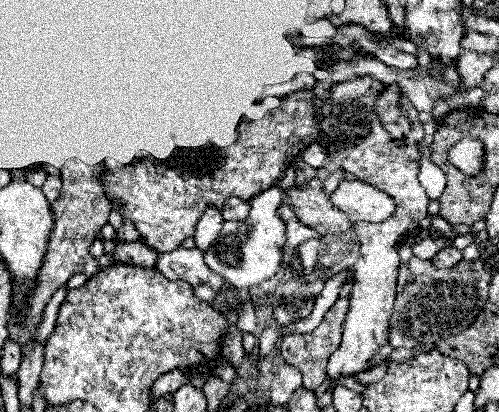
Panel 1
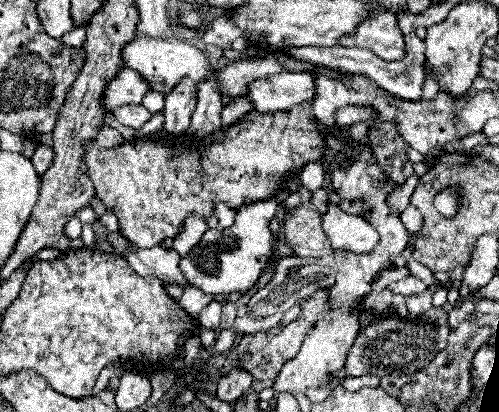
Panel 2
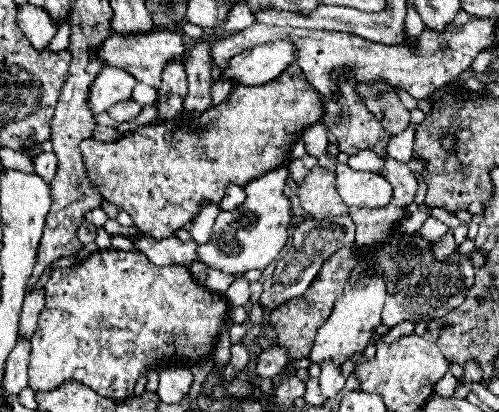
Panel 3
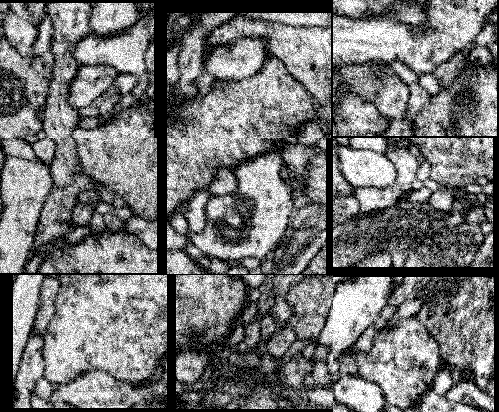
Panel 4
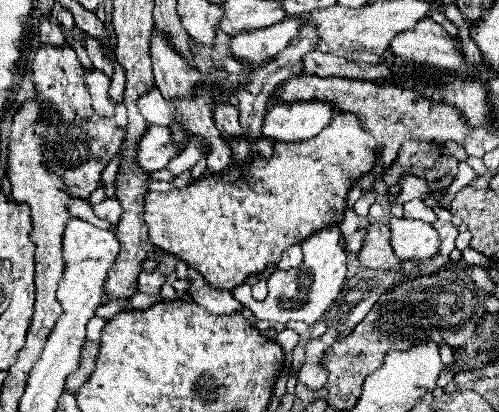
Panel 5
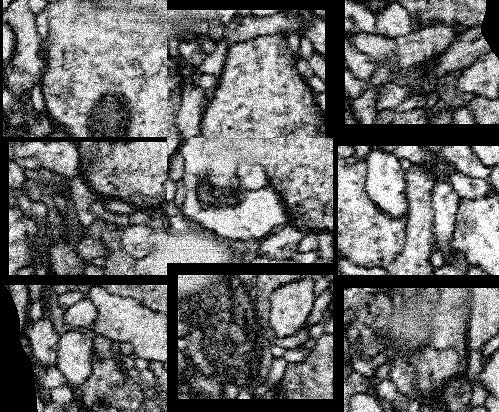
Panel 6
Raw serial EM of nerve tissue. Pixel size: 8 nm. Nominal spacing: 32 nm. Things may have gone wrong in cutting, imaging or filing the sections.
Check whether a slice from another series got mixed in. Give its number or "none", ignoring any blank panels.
none

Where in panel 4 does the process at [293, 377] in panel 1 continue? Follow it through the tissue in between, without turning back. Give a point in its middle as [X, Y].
[280, 343]

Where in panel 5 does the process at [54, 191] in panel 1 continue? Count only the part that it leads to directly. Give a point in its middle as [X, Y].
[109, 211]

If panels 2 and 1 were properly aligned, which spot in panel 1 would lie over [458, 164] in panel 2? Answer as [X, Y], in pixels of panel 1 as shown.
[467, 119]

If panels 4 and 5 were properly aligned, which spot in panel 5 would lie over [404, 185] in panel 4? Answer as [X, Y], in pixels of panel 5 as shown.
[443, 254]

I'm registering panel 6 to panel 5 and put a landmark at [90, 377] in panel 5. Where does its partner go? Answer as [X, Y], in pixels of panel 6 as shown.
[94, 7]

